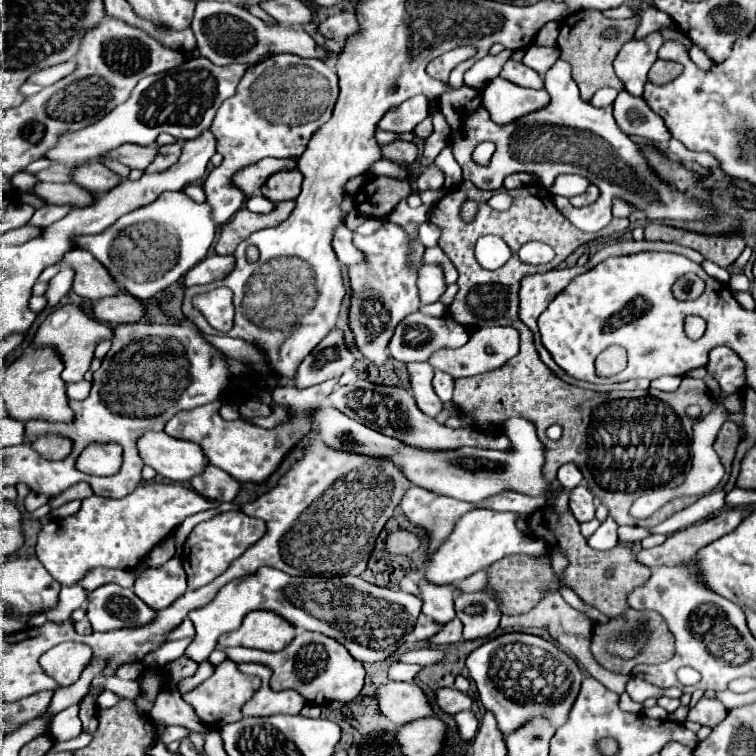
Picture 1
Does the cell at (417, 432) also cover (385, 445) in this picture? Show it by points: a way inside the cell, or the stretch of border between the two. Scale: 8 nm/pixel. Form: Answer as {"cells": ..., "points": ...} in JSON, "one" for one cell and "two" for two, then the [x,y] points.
{"cells":"two","points":[[366,426],[378,430],[378,432],[382,432],[386,436],[398,438],[398,440],[404,441],[410,446],[431,451],[439,450]]}

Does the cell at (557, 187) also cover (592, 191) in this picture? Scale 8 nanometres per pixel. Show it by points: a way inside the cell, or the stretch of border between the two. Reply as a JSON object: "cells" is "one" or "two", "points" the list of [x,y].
{"cells":"two","points":[[569,199],[572,198],[572,196],[583,194],[586,191],[586,188],[588,188],[588,186],[590,186],[591,183]]}

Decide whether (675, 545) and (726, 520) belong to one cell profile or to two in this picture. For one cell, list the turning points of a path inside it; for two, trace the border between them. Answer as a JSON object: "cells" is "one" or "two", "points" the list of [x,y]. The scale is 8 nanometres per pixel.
{"cells":"one","points":[[701,535]]}

